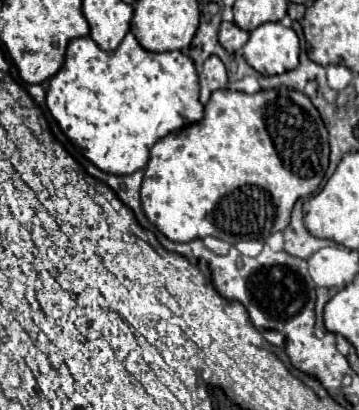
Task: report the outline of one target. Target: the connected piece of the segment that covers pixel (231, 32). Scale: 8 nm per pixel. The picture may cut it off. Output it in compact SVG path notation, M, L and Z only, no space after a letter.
M222 22L220 24L220 34L218 34L220 44L228 50L228 52L240 52L240 48L246 44L248 40L248 32L238 28L234 22Z

